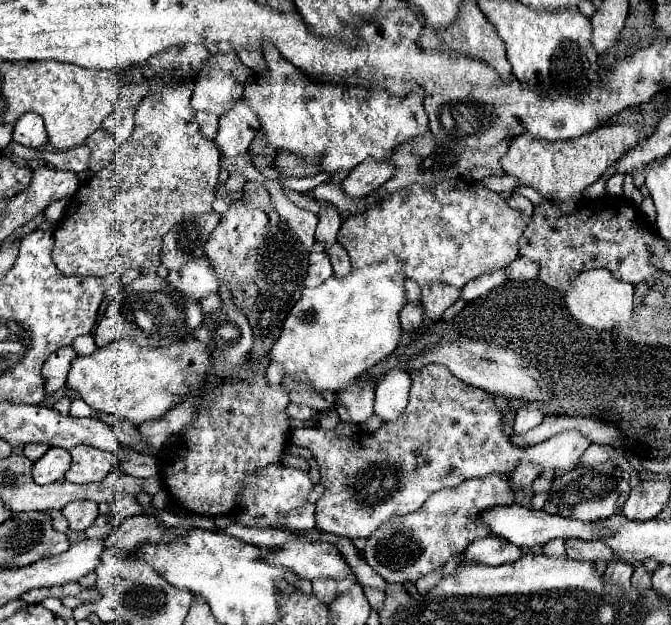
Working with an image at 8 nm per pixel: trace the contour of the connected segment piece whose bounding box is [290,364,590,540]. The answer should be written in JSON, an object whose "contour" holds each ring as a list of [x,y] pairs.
{"contour":[[[428,364],[420,370],[412,370],[410,378],[412,378],[412,390],[406,410],[396,422],[382,424],[374,434],[362,434],[356,440],[346,440],[346,436],[340,436],[336,430],[326,432],[322,428],[308,428],[308,430],[298,428],[290,434],[292,444],[310,448],[318,462],[320,484],[324,484],[324,494],[316,502],[316,528],[320,532],[344,536],[350,540],[368,538],[378,526],[388,522],[392,516],[396,518],[418,510],[428,496],[432,496],[442,488],[454,488],[468,478],[482,478],[490,472],[508,474],[520,460],[528,458],[530,462],[542,466],[544,470],[552,468],[558,472],[568,472],[576,466],[580,456],[590,446],[590,440],[582,436],[578,430],[568,430],[536,446],[516,447],[511,445],[505,435],[498,408],[492,408],[492,404],[496,404],[496,398],[500,394],[464,384],[446,366],[440,364]]]}

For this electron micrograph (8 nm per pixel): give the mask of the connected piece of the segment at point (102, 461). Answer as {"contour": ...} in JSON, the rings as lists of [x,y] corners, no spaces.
{"contour":[[[74,446],[70,454],[72,454],[72,468],[66,472],[66,480],[74,484],[100,482],[118,464],[115,454],[94,446]]]}

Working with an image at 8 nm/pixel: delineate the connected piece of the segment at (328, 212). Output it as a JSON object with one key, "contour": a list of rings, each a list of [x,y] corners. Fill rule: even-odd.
{"contour":[[[324,204],[320,214],[318,214],[316,240],[322,242],[324,246],[332,246],[336,242],[336,234],[338,234],[340,224],[342,224],[342,218],[336,212],[336,208],[330,204]]]}

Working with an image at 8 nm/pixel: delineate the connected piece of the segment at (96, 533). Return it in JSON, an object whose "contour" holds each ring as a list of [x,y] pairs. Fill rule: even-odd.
{"contour":[[[98,516],[96,522],[90,528],[86,528],[84,534],[86,534],[86,538],[106,538],[106,536],[110,536],[110,532],[112,532],[112,526],[110,526],[108,518]]]}

